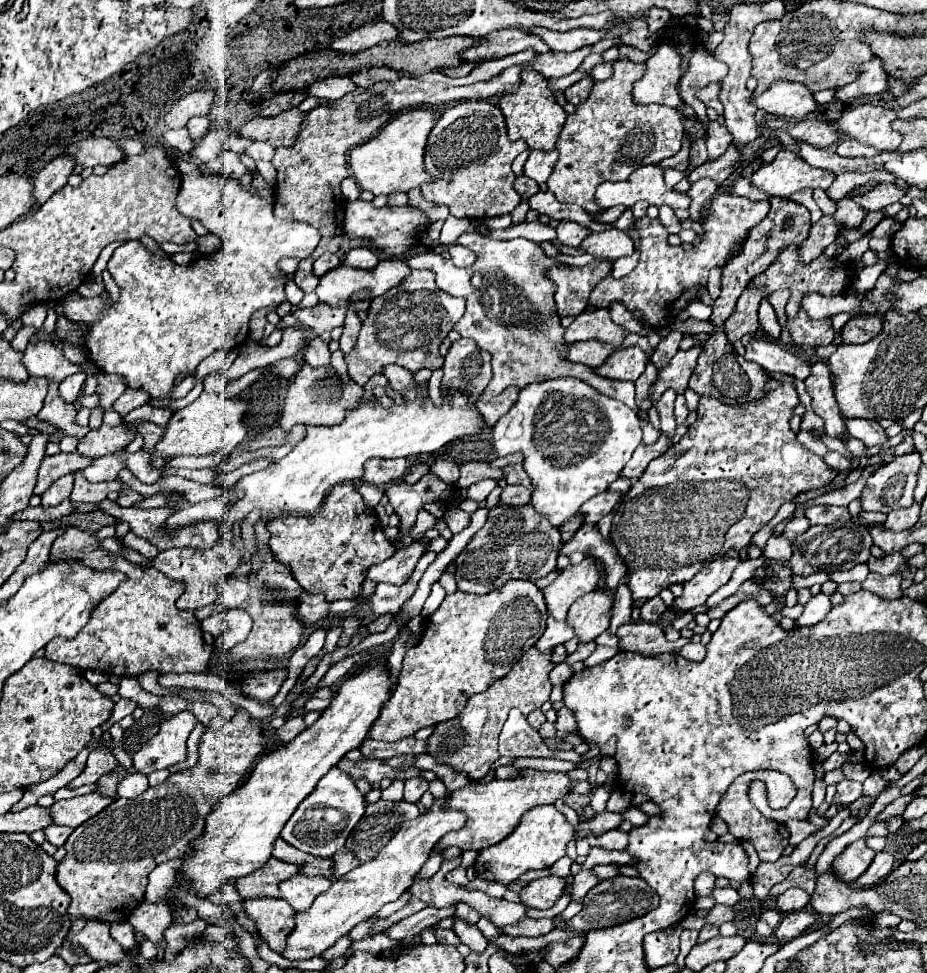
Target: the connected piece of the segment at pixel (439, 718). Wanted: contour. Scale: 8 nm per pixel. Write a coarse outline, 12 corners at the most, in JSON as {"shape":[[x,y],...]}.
{"shape":[[532,581],[450,593],[370,739],[460,715],[546,629]]}

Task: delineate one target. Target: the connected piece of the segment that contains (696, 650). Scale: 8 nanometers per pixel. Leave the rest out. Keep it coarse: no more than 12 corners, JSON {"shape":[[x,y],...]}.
{"shape":[[690,642],[679,654],[689,661],[700,662],[706,647],[700,642]]}

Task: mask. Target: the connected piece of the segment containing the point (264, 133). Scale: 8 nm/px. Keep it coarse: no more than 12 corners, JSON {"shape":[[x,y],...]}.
{"shape":[[306,113],[254,117],[240,129],[250,141],[274,147],[296,143]]}

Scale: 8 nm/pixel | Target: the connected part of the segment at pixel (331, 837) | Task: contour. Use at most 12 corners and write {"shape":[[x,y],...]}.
{"shape":[[334,767],[298,805],[282,839],[332,857],[364,815],[354,779]]}

